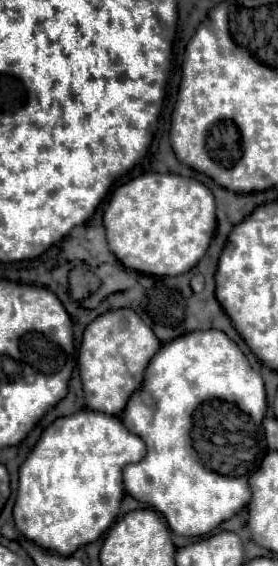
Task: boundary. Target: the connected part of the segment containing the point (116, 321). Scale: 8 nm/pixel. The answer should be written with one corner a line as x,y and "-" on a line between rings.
117,309
99,315
87,325
79,349
79,373
87,407
107,415
121,415
131,393
143,385
143,373
159,347
161,341
155,337
153,329
145,325
133,309

